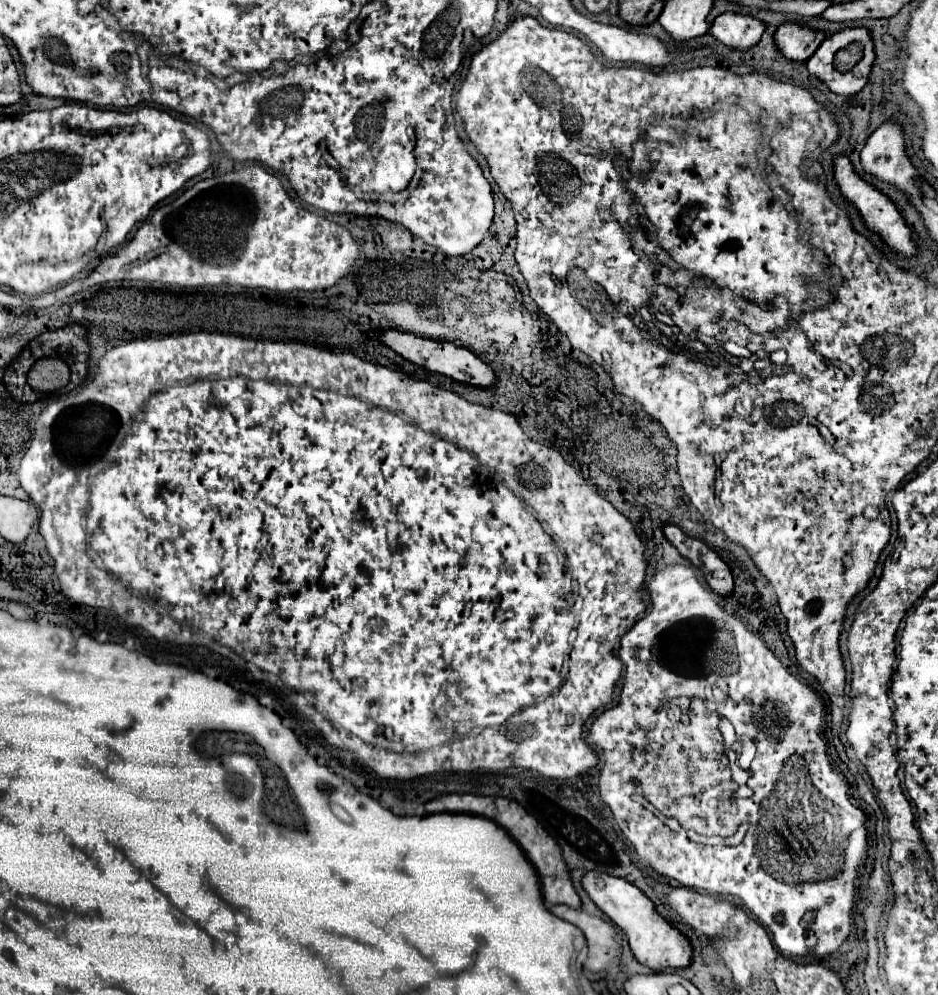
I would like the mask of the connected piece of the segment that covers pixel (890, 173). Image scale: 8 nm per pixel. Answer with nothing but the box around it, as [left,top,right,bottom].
[861,121,917,189]

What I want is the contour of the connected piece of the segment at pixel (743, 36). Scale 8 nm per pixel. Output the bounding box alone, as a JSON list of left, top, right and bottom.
[711,13,765,49]

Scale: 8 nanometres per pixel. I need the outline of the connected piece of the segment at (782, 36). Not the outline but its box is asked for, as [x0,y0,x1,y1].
[775,21,825,61]

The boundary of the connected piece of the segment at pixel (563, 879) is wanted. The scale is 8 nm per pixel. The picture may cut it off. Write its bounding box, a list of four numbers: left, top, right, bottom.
[425,793,581,909]

